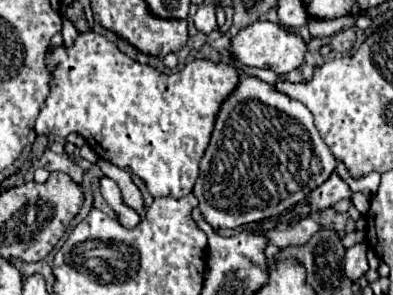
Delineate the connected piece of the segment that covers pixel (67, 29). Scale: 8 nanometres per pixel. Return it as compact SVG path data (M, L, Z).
M64 18L62 36L64 36L64 46L66 46L66 48L68 48L68 46L72 46L72 44L74 44L74 40L76 40L76 36L78 36L78 30L76 30L76 28L74 28L74 24L72 24L70 20L66 20L66 18Z

